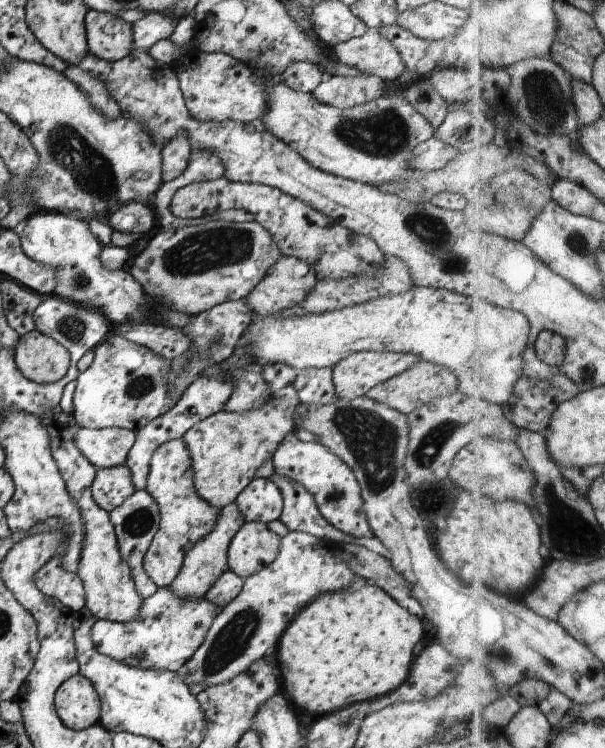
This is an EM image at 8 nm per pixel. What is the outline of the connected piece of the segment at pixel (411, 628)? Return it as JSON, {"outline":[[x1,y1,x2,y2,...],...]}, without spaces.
{"outline":[[372,583,356,592,340,590,322,594,296,614,279,641,276,655,282,674,282,692,294,707,304,708,315,716,373,700,380,694,390,694,402,686,408,672,406,666,414,662,422,630,424,626,418,616,410,614,382,588]]}

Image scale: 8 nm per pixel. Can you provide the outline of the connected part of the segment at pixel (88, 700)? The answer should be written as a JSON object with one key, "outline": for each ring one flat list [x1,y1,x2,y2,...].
{"outline":[[79,673,58,688,55,708,64,726,80,732,99,723,101,716,101,701,94,686]]}

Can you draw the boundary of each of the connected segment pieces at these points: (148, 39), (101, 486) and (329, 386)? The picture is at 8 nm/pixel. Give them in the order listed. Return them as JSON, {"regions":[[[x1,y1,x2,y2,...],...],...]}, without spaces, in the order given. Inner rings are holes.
{"regions":[[[149,13,142,16,133,23,132,48,140,51,150,49,156,42,168,39,176,26,172,18,164,14]],[[123,464,98,469,91,488,94,502,105,512,114,511,136,492,132,480,130,468]],[[304,368,297,372,294,389,299,401,308,406,326,406,336,399,333,368]]]}

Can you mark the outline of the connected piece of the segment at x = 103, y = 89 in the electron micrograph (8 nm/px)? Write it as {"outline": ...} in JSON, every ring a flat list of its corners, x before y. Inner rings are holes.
{"outline":[[70,65,63,74,66,74,66,78,70,78,76,86,80,86,86,92,90,102,101,112,104,112,104,116,108,116,108,118,121,116,118,102,112,98,106,82,98,80,94,74,90,74,88,70,82,70,77,65]]}

